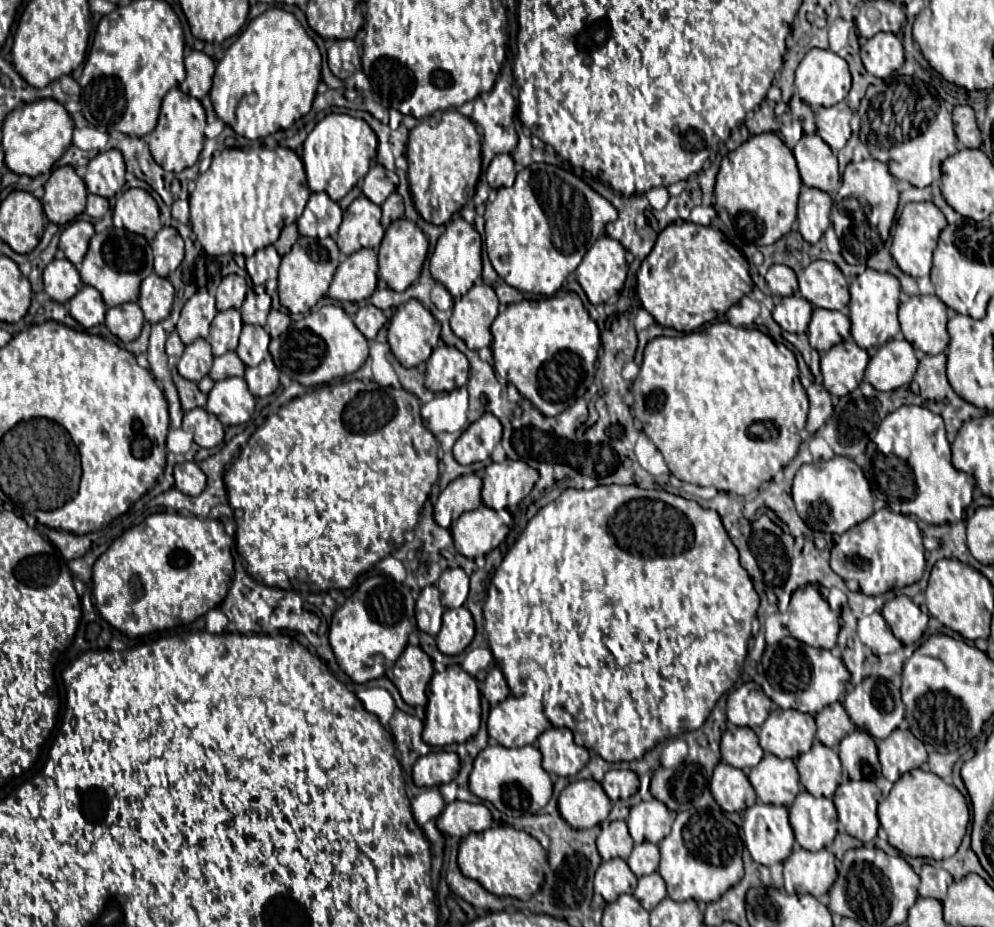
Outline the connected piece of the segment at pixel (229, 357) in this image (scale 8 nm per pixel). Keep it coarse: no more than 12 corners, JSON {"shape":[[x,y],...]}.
{"shape":[[235,351],[215,357],[209,377],[213,381],[239,375],[245,365]]}

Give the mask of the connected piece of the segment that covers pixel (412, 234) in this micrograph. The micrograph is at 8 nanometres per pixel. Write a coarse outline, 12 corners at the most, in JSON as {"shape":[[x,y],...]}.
{"shape":[[393,221],[379,249],[379,279],[405,291],[421,275],[427,237]]}

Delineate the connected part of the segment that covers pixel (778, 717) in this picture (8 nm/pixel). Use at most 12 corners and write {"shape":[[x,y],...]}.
{"shape":[[775,709],[759,729],[763,751],[795,759],[811,749],[815,721]]}

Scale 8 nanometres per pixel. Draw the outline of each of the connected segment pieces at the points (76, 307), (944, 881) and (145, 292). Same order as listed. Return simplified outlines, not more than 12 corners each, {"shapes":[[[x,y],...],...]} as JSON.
{"shapes":[[[85,285],[69,313],[85,329],[101,325],[105,303],[95,287]],[[923,865],[919,895],[943,901],[953,877]],[[143,279],[139,307],[149,323],[171,313],[173,285]]]}

